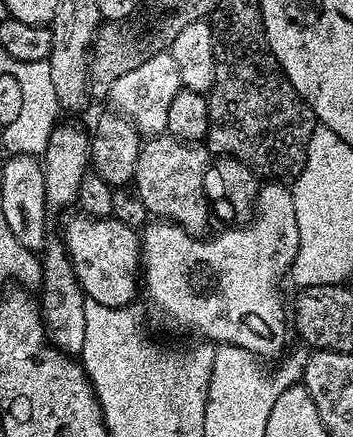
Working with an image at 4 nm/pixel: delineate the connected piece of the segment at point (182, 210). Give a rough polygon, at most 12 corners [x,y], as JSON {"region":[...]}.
{"region":[[140,146],[133,188],[150,216],[204,234],[206,146]]}

